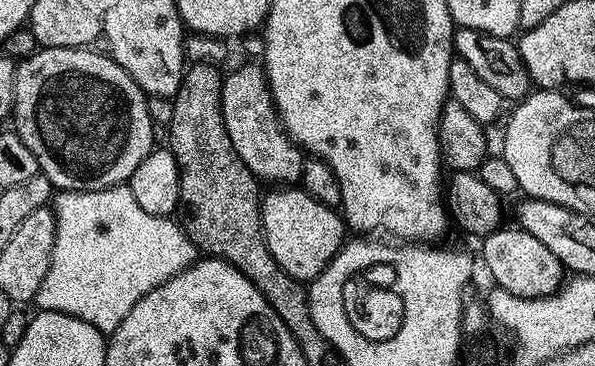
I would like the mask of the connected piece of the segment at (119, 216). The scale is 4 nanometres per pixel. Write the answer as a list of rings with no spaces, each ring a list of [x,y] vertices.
[[[128,184],[82,193],[61,191],[56,194],[51,208],[57,216],[55,247],[51,251],[51,267],[47,267],[47,275],[35,298],[36,308],[78,317],[106,335],[113,334],[119,323],[127,319],[127,311],[131,311],[141,297],[147,296],[155,287],[169,281],[176,273],[188,269],[198,260],[199,250],[184,228],[178,222],[176,225],[172,216],[148,214],[136,202]]]

